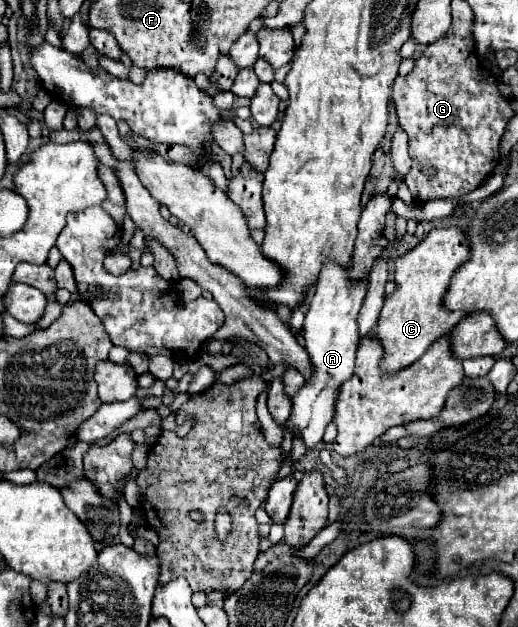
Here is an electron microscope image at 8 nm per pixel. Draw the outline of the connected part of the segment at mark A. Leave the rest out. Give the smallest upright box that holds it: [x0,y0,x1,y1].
[286,262,368,450]

